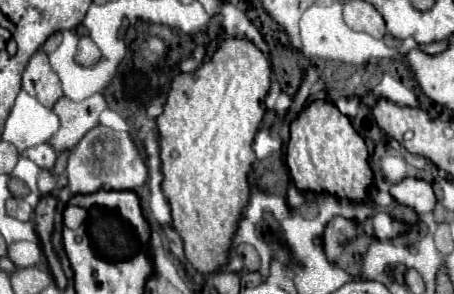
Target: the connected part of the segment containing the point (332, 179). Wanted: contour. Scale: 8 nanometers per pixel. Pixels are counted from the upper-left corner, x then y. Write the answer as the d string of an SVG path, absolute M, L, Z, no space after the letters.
M326 100L312 102L292 122L286 164L296 188L302 192L330 194L336 198L348 198L350 202L364 202L374 186L366 142L352 128L348 116Z

